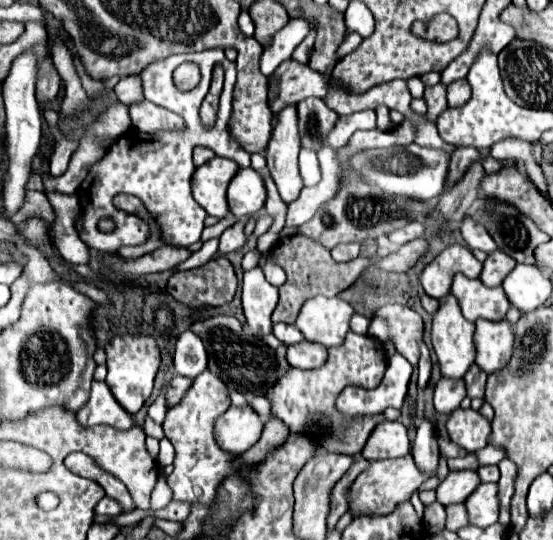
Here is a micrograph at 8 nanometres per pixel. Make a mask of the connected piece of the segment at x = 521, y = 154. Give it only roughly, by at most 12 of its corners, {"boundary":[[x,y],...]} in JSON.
{"boundary":[[505,138],[491,148],[491,156],[515,158],[537,168],[531,156],[531,144]]}

